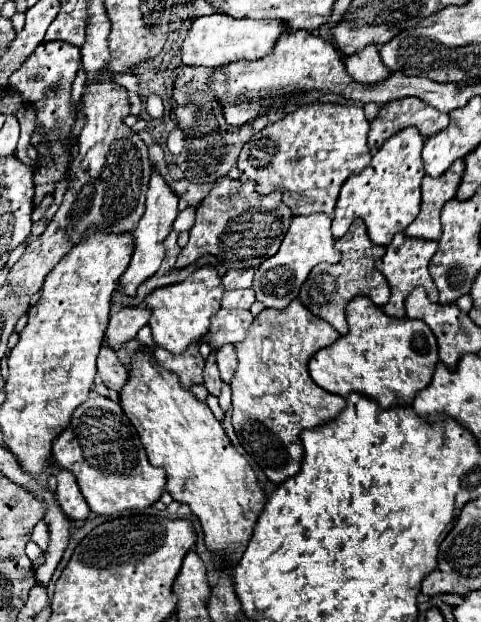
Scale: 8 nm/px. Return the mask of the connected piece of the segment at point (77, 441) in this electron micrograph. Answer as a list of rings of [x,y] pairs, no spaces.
[[[95,392],[73,412],[69,428],[53,440],[53,464],[75,476],[91,512],[101,516],[147,508],[165,492],[165,470],[149,464],[139,434],[121,404]]]

